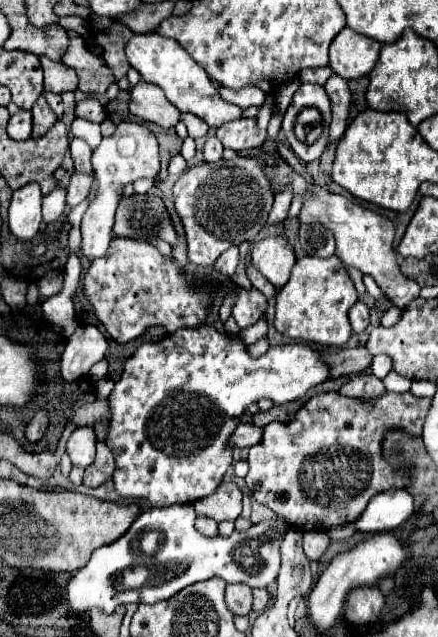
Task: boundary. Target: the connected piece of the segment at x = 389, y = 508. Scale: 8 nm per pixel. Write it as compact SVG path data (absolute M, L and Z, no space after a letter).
M393 489L373 495L367 509L353 527L361 533L385 533L399 527L413 513L413 497L405 489Z

